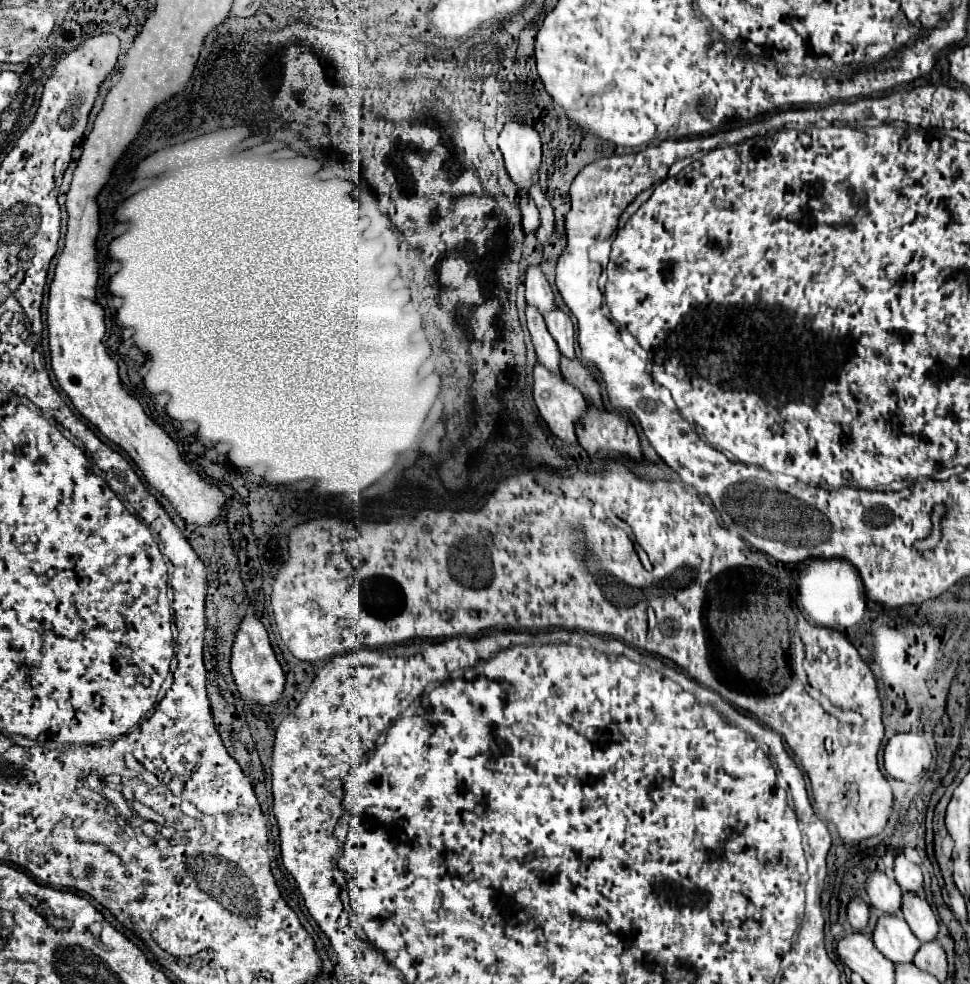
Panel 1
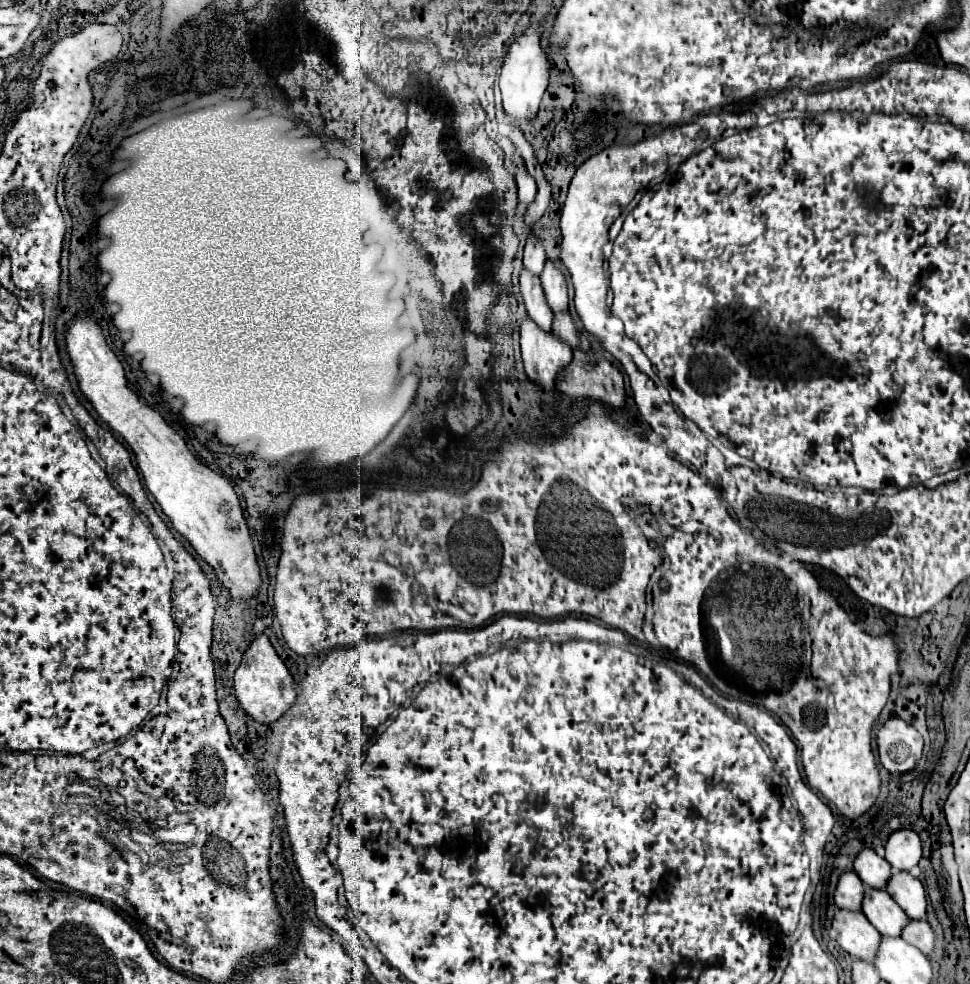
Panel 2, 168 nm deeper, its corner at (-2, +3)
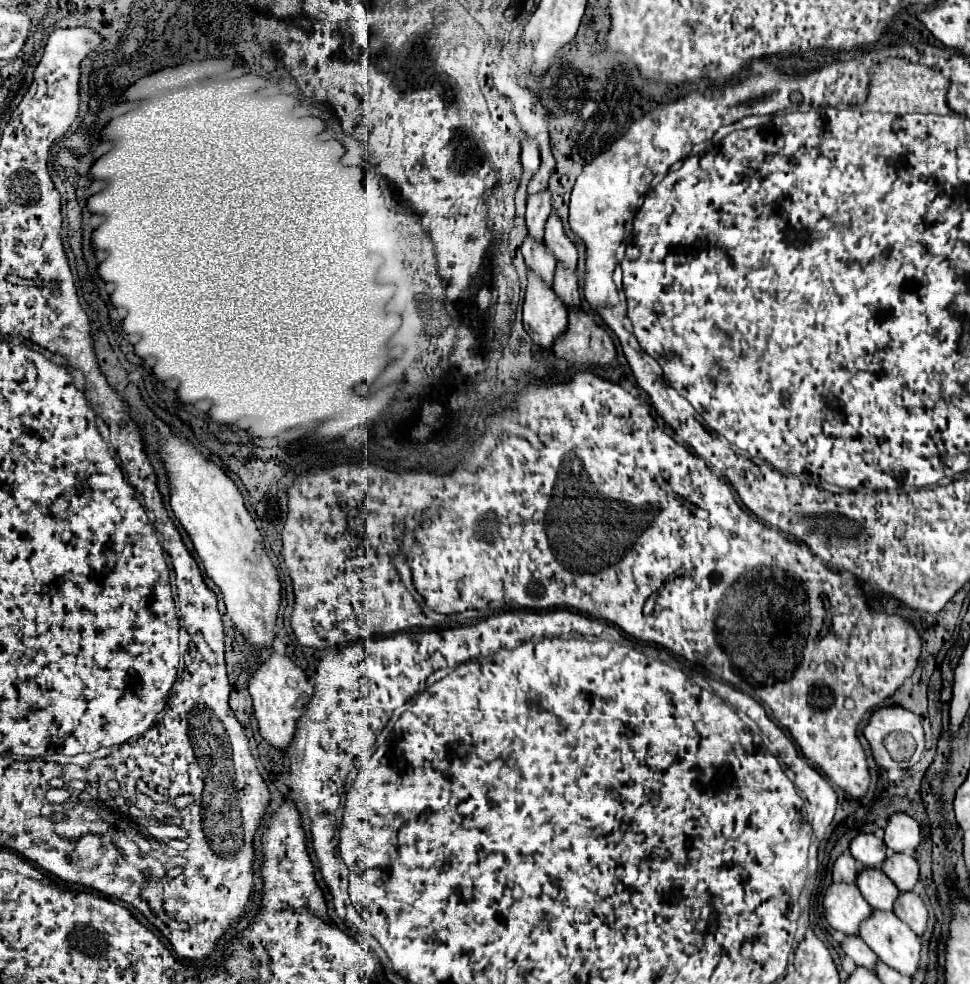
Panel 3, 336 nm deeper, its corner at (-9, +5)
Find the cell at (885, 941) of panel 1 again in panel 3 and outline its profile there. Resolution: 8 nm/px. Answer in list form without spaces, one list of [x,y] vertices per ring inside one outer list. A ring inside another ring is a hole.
[[[863,868],[863,872],[857,878],[857,888],[861,890],[863,898],[871,904],[873,910],[885,910],[893,912],[895,900],[899,898],[899,890],[887,876],[877,868]]]

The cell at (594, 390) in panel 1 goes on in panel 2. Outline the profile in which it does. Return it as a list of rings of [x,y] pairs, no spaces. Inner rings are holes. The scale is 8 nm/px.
[[[556,312],[554,320],[552,320],[552,332],[556,332],[556,336],[564,338],[564,342],[570,344],[570,348],[578,348],[578,334],[576,334],[576,326],[570,318],[570,312]]]

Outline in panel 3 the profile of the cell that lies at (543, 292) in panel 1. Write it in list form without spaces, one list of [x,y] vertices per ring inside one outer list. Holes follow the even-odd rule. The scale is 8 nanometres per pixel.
[[[549,190],[543,194],[535,194],[527,200],[527,228],[529,234],[537,240],[543,242],[545,234],[545,224],[551,214],[551,200],[549,200]]]

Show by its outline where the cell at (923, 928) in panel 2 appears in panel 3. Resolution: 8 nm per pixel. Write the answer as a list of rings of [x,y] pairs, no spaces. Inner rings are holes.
[[[905,892],[899,896],[899,900],[895,902],[895,914],[911,930],[915,930],[917,936],[923,936],[923,932],[927,930],[929,914],[927,914],[923,900],[915,892]]]

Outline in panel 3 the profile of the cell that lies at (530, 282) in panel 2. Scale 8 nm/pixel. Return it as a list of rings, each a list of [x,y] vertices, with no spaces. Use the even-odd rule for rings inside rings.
[[[531,236],[525,238],[523,246],[521,246],[525,264],[549,286],[553,286],[553,276],[555,276],[555,258],[547,252],[545,244],[537,244],[535,240],[531,240]]]

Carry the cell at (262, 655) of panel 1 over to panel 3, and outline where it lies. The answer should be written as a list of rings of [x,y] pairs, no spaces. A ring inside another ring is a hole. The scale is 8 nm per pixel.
[[[271,652],[271,656],[251,676],[249,694],[253,698],[253,710],[255,710],[255,716],[259,722],[261,736],[269,744],[283,748],[293,738],[295,722],[305,712],[305,708],[313,696],[313,686],[307,682],[307,676],[303,674],[303,670],[297,664],[293,664],[287,656]]]

